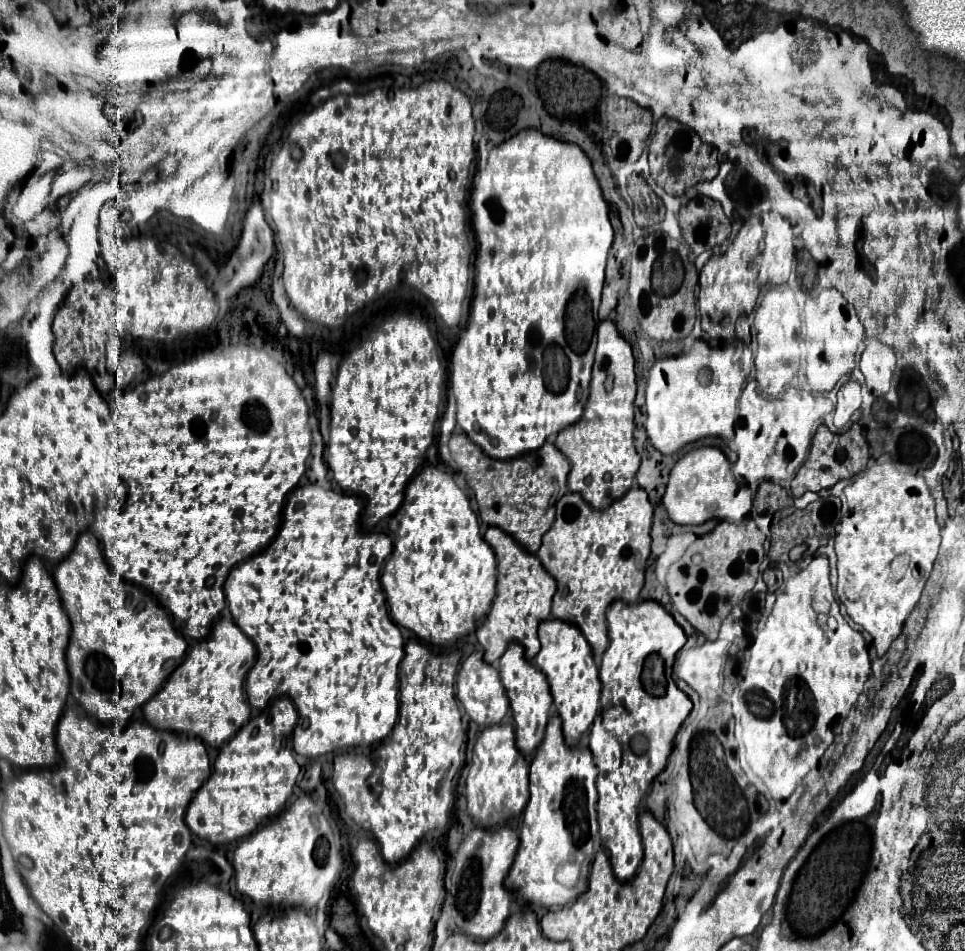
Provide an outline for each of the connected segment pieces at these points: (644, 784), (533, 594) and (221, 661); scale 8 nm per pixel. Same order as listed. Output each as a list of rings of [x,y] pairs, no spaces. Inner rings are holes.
[[[643,600],[637,604],[625,604],[625,602],[613,602],[611,608],[607,610],[607,626],[609,626],[609,648],[605,650],[601,658],[601,668],[599,668],[599,678],[601,678],[601,712],[599,718],[593,722],[589,730],[589,748],[593,752],[595,766],[599,770],[597,776],[597,790],[599,790],[599,802],[597,802],[597,814],[599,814],[599,834],[601,834],[601,844],[609,852],[609,860],[613,866],[613,872],[619,882],[629,882],[643,860],[643,844],[641,844],[641,834],[639,834],[639,808],[641,800],[651,792],[653,780],[665,770],[667,760],[673,752],[673,742],[675,736],[689,716],[693,704],[687,698],[685,692],[681,692],[673,678],[671,678],[671,668],[675,662],[675,654],[679,648],[685,644],[685,632],[681,626],[673,620],[673,616],[659,606],[653,600]],[[649,654],[659,654],[665,662],[665,674],[667,674],[667,694],[663,698],[653,698],[649,696],[641,684],[641,668],[645,664],[645,658]]]
[[[489,528],[485,532],[485,542],[493,548],[497,558],[497,596],[487,618],[477,628],[477,640],[485,650],[485,662],[497,662],[509,644],[521,644],[525,648],[525,658],[533,660],[539,652],[537,628],[541,622],[551,618],[551,600],[555,594],[553,576],[543,570],[541,562],[533,554],[525,554],[517,542],[513,542],[503,530]]]
[[[219,618],[209,638],[189,648],[185,662],[173,672],[173,678],[145,704],[145,720],[155,730],[169,730],[179,736],[201,738],[219,748],[251,718],[245,702],[243,684],[257,658],[255,644],[229,618]]]

